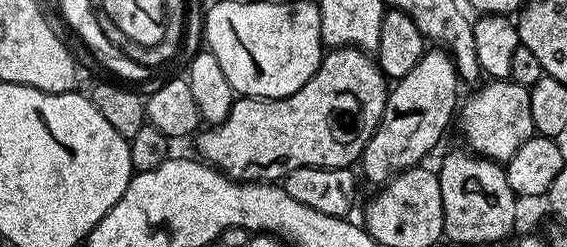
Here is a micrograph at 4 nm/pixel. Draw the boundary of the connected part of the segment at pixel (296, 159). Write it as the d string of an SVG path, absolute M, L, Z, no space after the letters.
M329 49L321 65L295 91L286 97L242 97L234 100L231 111L218 125L198 132L195 137L200 160L220 169L233 181L277 183L299 167L347 169L356 166L365 145L375 135L389 98L390 86L376 60L364 49Z

